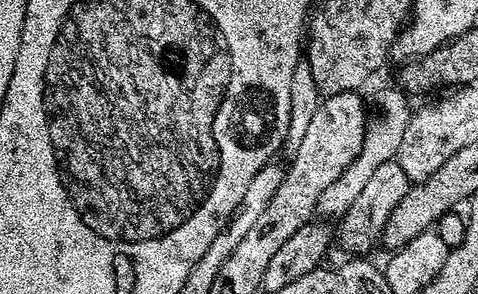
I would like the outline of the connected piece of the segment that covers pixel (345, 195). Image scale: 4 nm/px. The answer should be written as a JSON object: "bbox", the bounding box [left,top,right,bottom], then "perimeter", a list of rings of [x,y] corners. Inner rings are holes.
{"bbox":[316,86,413,217],"perimeter":[[[391,86],[390,88],[387,92],[387,99],[379,106],[383,112],[375,117],[372,115],[366,121],[363,146],[360,148],[360,152],[354,162],[351,162],[347,170],[335,182],[327,186],[323,194],[319,196],[319,202],[316,203],[316,213],[320,217],[341,217],[364,189],[364,185],[368,183],[368,179],[370,179],[378,166],[387,163],[389,160],[396,159],[399,146],[403,142],[404,131],[407,130],[407,123],[410,122],[413,108],[409,106],[408,100],[410,99],[404,93],[401,93],[396,87]]]}

